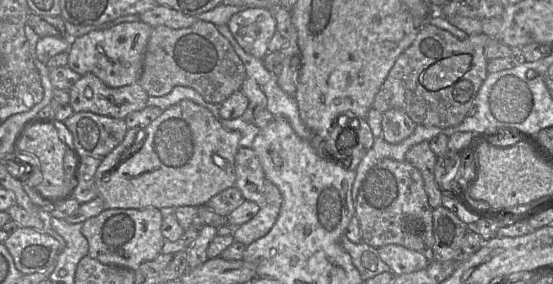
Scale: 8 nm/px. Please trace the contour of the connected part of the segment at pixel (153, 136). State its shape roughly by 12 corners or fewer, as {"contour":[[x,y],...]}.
{"contour":[[182,100],[101,159],[105,209],[199,207],[240,134]]}

